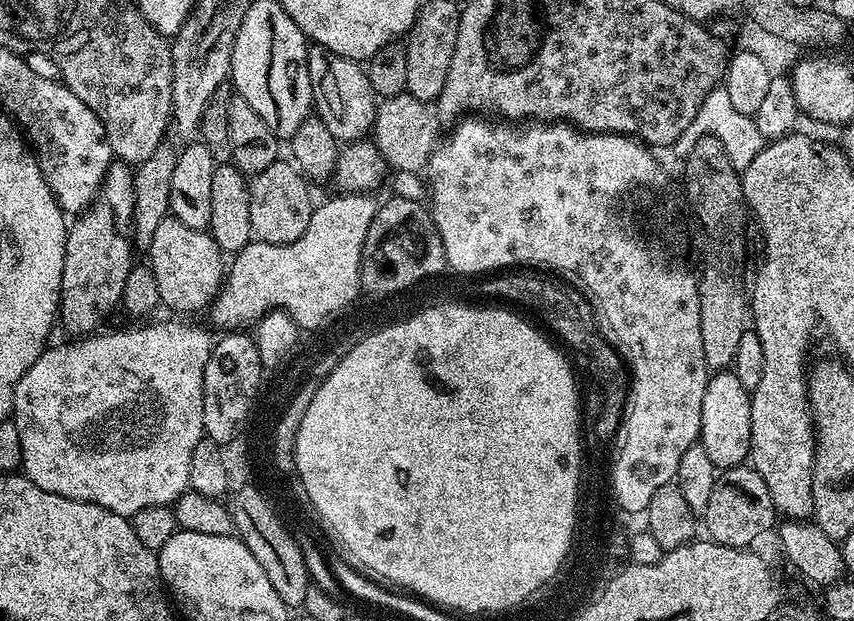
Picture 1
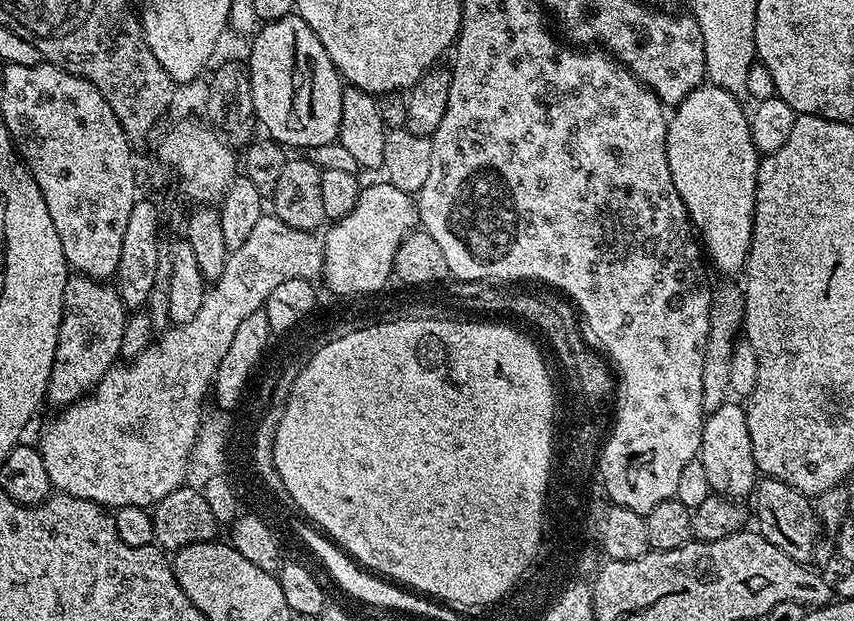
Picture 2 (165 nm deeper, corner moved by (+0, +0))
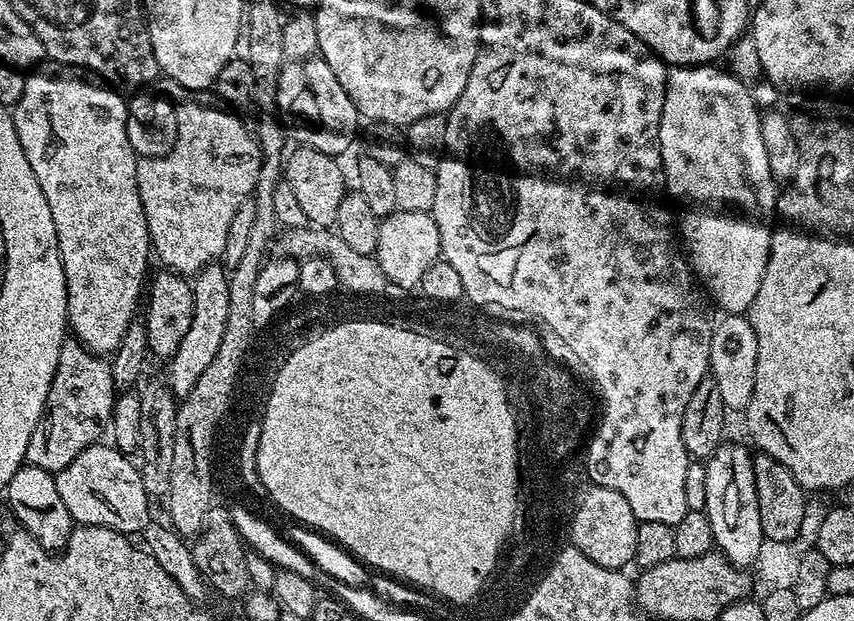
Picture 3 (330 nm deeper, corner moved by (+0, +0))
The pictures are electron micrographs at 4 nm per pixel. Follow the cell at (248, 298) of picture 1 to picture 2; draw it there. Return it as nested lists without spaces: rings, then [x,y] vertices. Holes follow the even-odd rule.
[[[381,182],[381,184],[372,184],[369,186],[361,187],[360,195],[357,198],[356,205],[350,210],[344,217],[337,219],[335,222],[329,223],[327,225],[328,233],[322,236],[322,241],[324,245],[324,252],[328,257],[327,263],[327,273],[326,278],[332,284],[332,288],[340,288],[340,292],[349,292],[350,294],[355,294],[356,292],[365,292],[365,290],[382,290],[389,287],[388,279],[391,281],[393,279],[394,273],[392,267],[394,266],[394,254],[398,254],[398,248],[404,237],[417,227],[418,224],[418,213],[416,210],[415,199],[409,193],[398,190],[398,186],[387,182]]]

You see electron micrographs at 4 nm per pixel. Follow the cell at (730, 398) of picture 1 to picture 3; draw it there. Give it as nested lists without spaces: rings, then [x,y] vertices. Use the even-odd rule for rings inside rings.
[[[722,442],[714,450],[714,454],[709,456],[704,469],[706,470],[706,506],[703,512],[710,518],[710,530],[714,530],[714,545],[721,552],[727,560],[731,562],[735,568],[743,568],[745,570],[751,569],[756,564],[759,558],[759,551],[765,540],[764,531],[762,530],[762,518],[758,514],[758,494],[756,493],[756,487],[754,486],[754,466],[752,465],[753,453],[747,452],[740,444],[728,444],[729,442]]]

